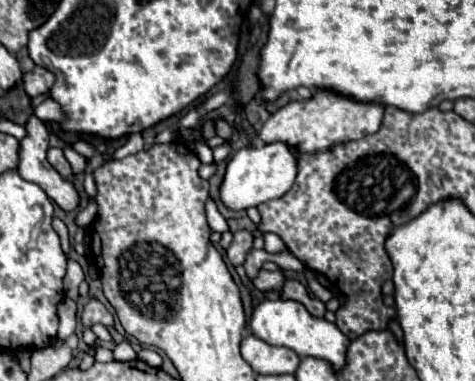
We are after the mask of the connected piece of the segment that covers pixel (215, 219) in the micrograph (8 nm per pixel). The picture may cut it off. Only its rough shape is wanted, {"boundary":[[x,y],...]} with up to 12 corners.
{"boundary":[[210,197],[205,203],[206,217],[212,231],[230,230]]}

